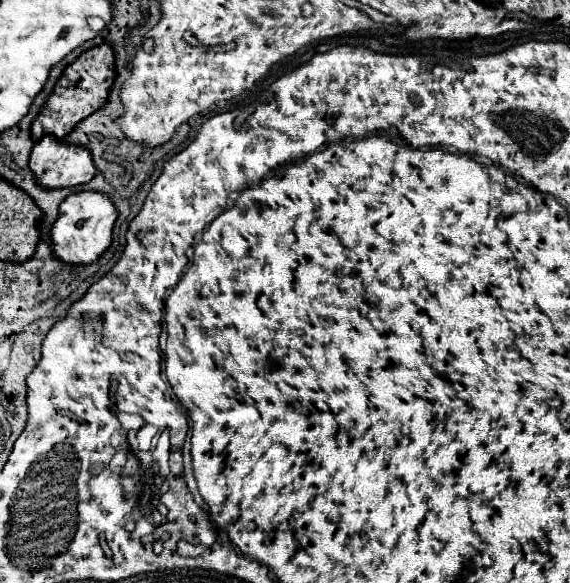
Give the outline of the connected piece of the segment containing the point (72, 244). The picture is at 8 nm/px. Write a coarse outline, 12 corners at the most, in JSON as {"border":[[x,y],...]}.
{"border":[[73,193],[51,227],[53,257],[95,263],[111,245],[115,205]]}

